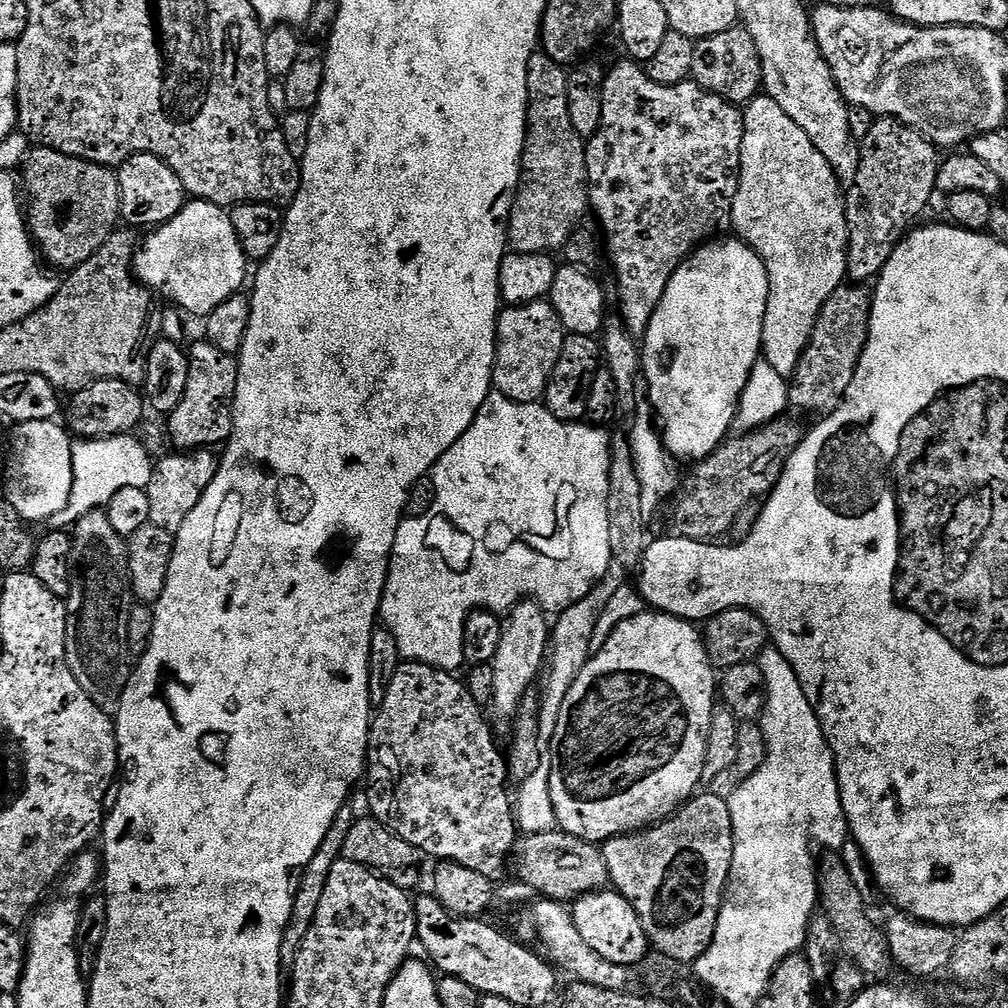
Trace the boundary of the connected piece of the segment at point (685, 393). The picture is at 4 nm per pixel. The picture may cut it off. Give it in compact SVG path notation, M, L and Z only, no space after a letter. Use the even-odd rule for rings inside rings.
M705 243L696 249L677 267L675 274L670 278L666 290L660 299L660 305L654 310L647 328L642 333L642 384L648 387L648 400L656 411L655 419L658 421L659 431L662 433L662 447L669 457L677 456L687 462L699 462L712 453L718 445L723 444L729 435L728 427L733 427L734 417L738 411L740 395L748 384L748 377L752 375L753 368L758 363L758 353L761 351L760 328L758 320L752 317L752 292L748 289L748 280L744 277L744 264L728 248L720 244Z

